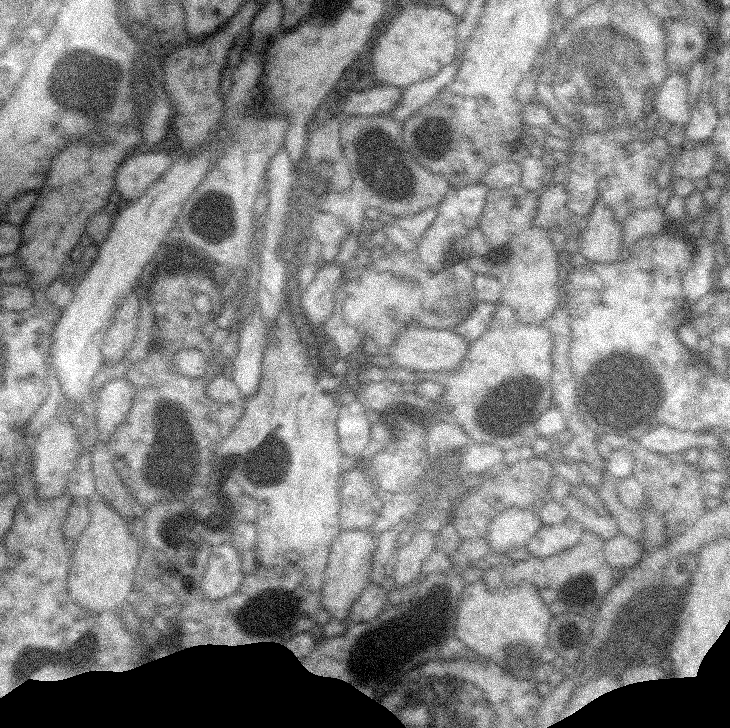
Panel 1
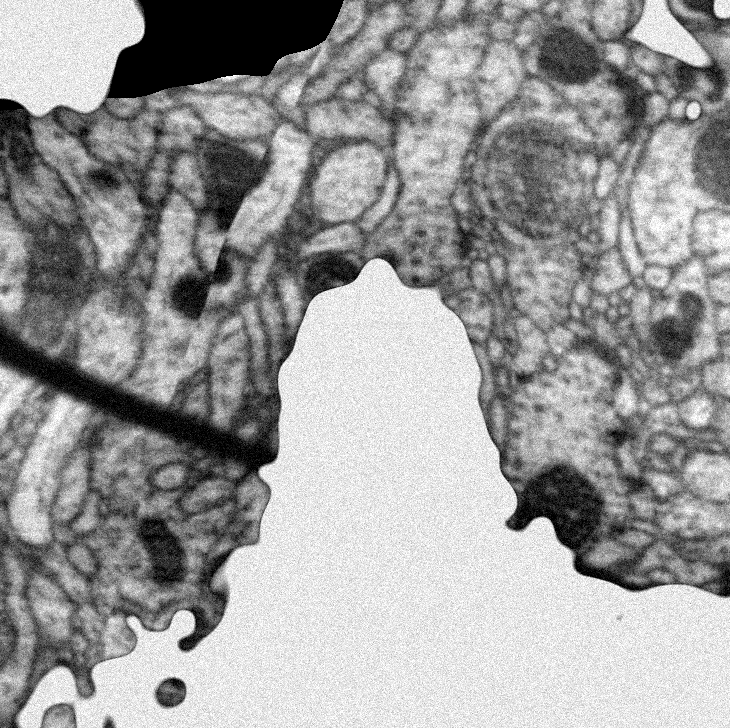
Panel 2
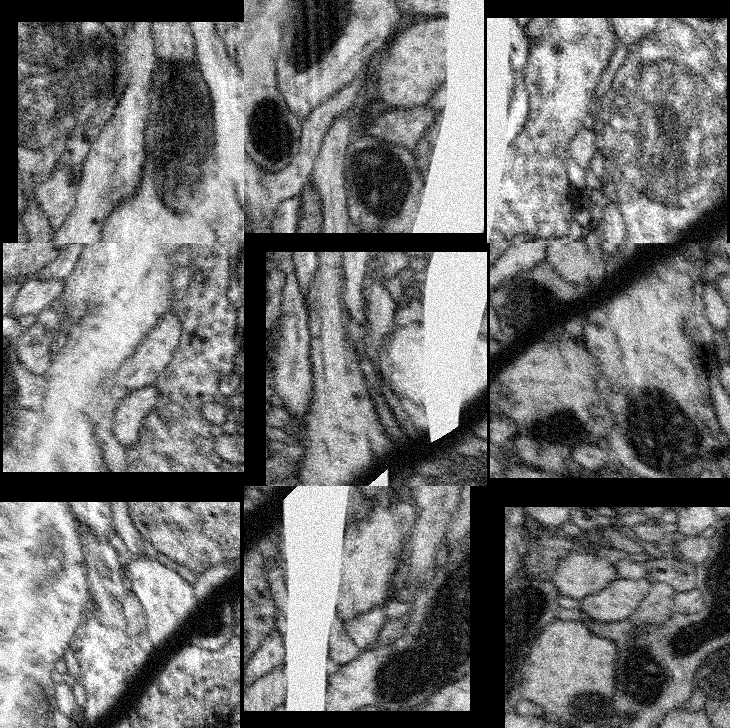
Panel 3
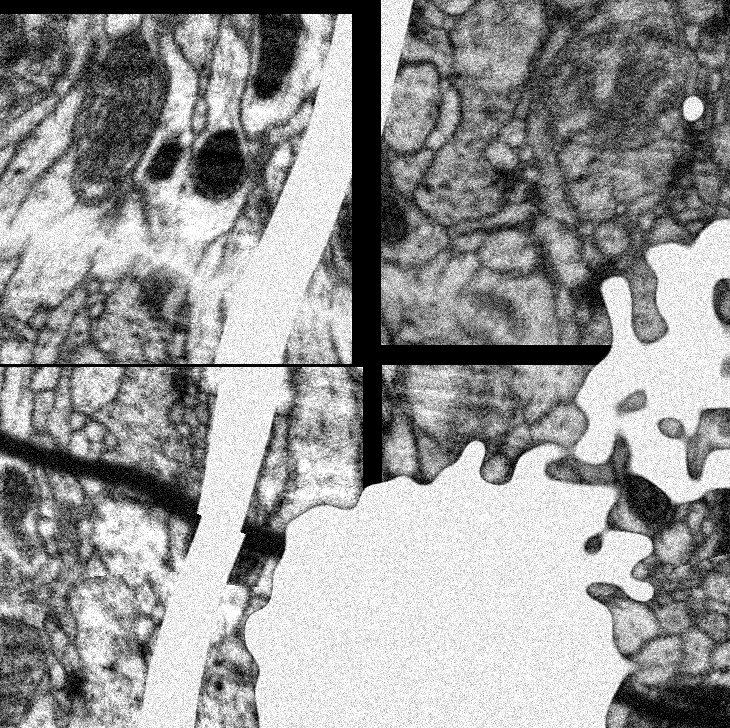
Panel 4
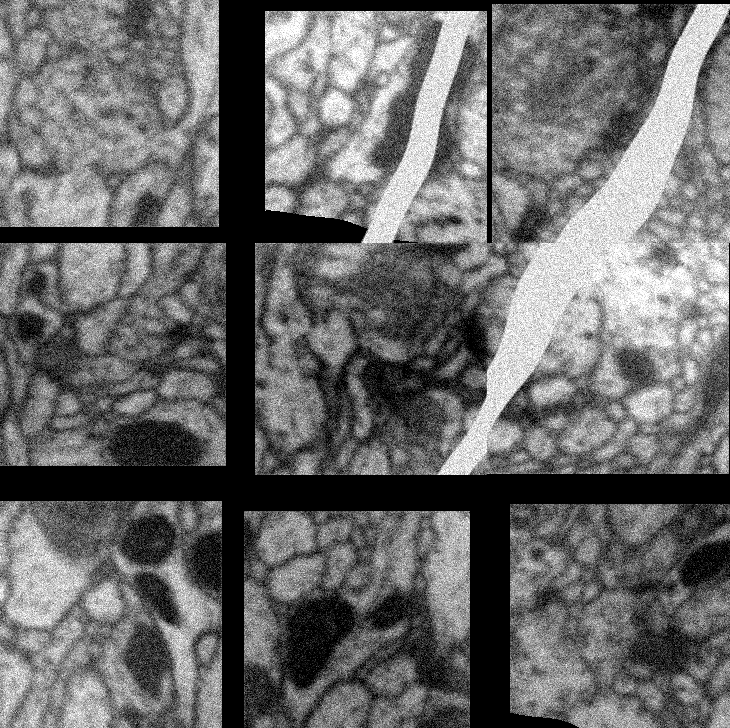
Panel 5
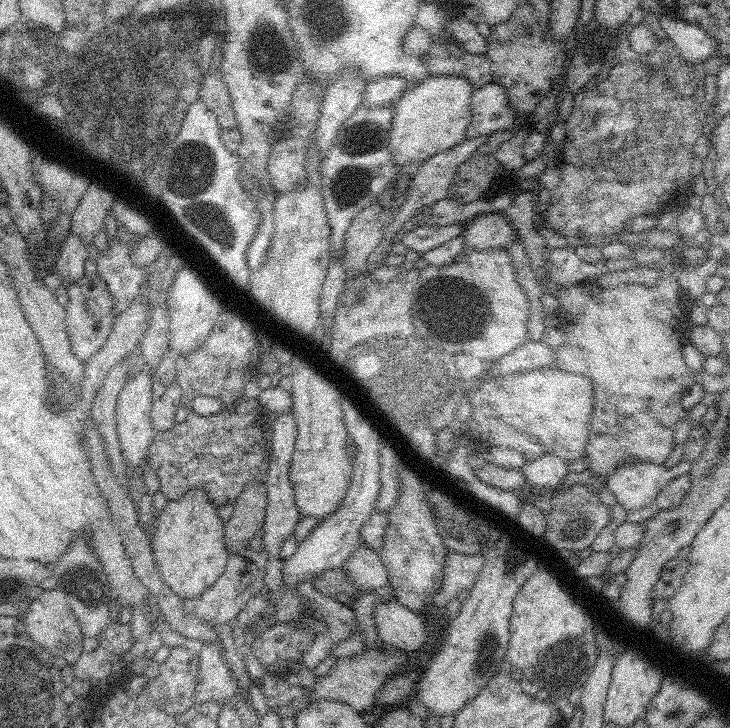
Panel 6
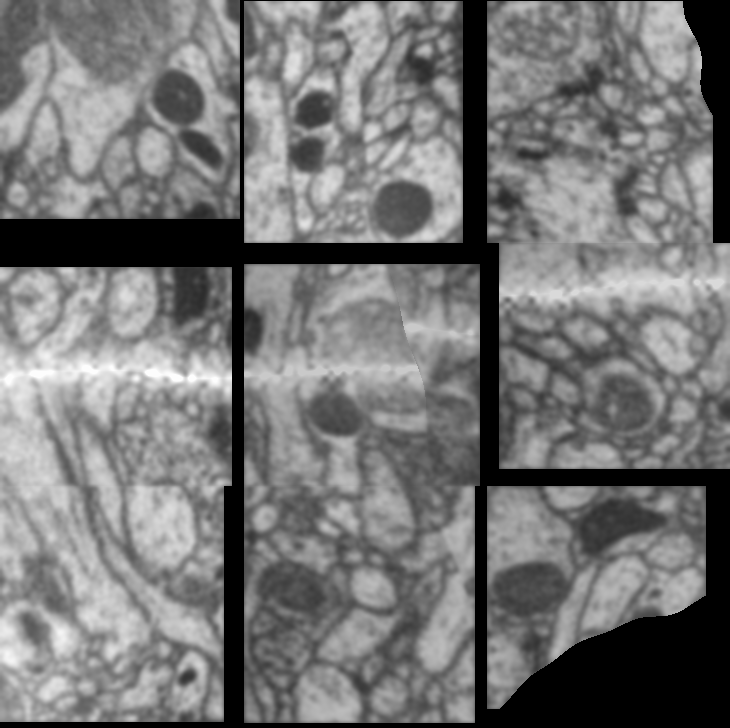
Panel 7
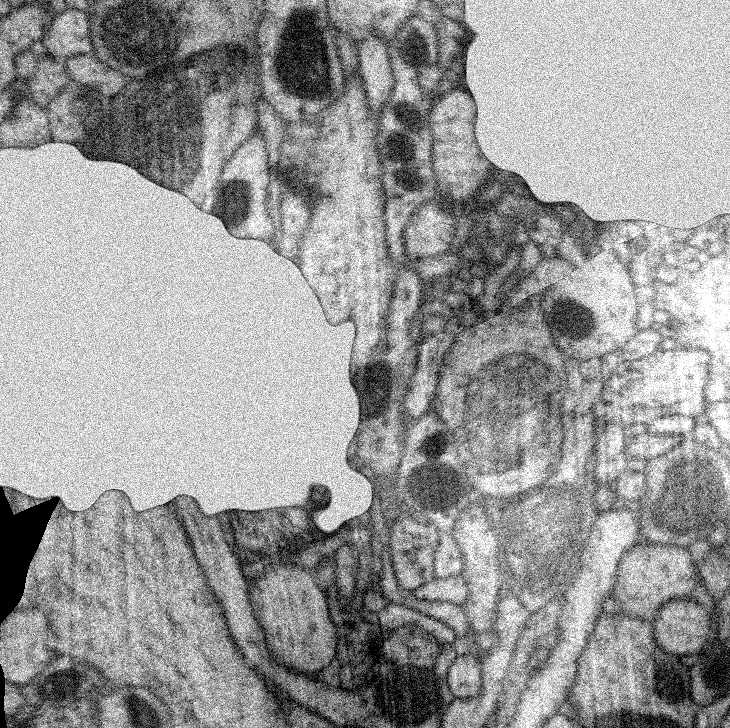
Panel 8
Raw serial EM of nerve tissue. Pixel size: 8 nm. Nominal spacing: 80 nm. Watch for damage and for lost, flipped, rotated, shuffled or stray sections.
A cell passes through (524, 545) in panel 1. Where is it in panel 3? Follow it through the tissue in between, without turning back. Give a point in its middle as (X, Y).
(583, 573)

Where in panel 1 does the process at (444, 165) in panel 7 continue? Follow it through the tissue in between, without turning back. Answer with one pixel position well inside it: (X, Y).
(523, 259)

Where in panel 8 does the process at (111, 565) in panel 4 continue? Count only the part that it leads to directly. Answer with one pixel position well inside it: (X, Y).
(294, 615)

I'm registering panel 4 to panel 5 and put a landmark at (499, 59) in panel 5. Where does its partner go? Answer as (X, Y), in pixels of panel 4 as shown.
(565, 89)

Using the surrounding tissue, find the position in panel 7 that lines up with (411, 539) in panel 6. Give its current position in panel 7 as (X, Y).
(386, 512)

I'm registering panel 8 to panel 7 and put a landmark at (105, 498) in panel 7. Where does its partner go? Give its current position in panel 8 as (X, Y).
(234, 617)

